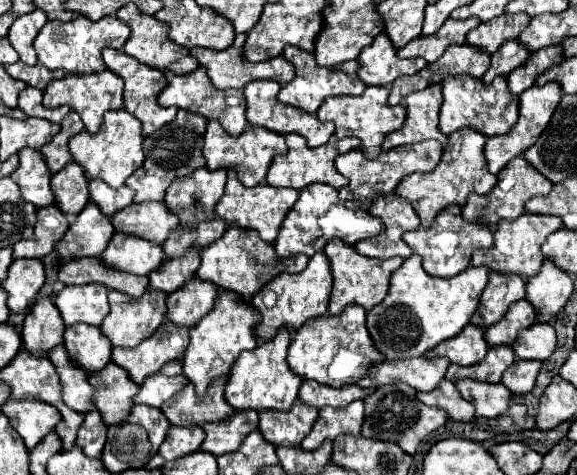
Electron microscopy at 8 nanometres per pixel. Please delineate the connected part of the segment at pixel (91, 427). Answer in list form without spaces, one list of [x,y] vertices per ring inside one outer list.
[[[93,409],[85,415],[85,423],[81,425],[81,429],[77,433],[75,445],[81,447],[89,459],[99,459],[105,439],[107,439],[107,427],[103,425],[99,411]]]

